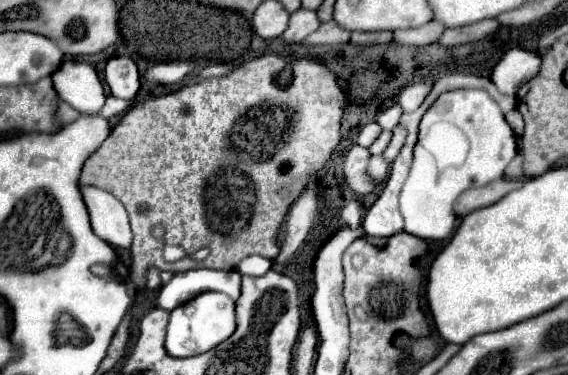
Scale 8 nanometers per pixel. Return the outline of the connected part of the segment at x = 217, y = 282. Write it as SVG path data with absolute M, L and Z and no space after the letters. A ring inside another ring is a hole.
M192 269L186 273L176 273L156 295L154 305L166 311L194 299L206 291L220 291L232 299L240 295L240 273L236 271L216 271L216 269Z

